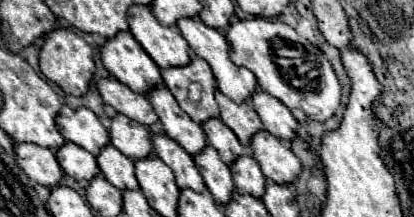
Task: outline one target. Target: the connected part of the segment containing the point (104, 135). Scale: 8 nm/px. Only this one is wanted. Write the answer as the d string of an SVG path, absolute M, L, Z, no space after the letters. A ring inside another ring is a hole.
M77 108L71 118L57 116L57 128L67 142L85 148L93 156L97 156L107 144L111 144L107 128L89 108Z

